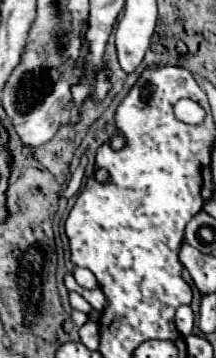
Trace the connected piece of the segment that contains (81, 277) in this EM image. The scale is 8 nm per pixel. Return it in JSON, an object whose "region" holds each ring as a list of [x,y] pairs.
{"region":[[[74,268],[74,278],[76,278],[76,282],[78,282],[82,288],[86,288],[86,290],[98,288],[98,282],[96,282],[94,274],[92,274],[88,268]]]}

